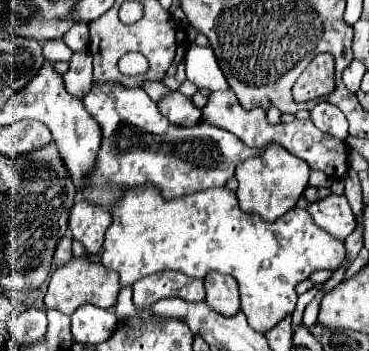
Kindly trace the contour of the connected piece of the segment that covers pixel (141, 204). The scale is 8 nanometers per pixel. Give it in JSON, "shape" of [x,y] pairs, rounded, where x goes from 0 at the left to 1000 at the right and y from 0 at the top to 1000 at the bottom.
{"shape":[[[396,527],[385,538],[341,550],[341,561],[331,561],[331,573],[320,573],[320,584],[298,595],[298,607],[309,630],[293,647],[282,681],[276,755],[287,766],[309,766],[325,783],[325,818],[358,818],[369,801],[434,772],[493,772],[499,783],[526,795],[553,795],[553,783],[569,772],[618,778],[640,789],[650,812],[656,886],[672,903],[672,926],[699,949],[743,937],[770,903],[791,897],[808,852],[797,812],[808,801],[824,801],[856,766],[911,766],[938,721],[932,692],[905,687],[905,675],[862,652],[824,595],[797,590],[748,635],[715,635],[694,613],[656,607],[640,556],[612,533],[564,538],[444,578],[434,550],[417,533]]]}

